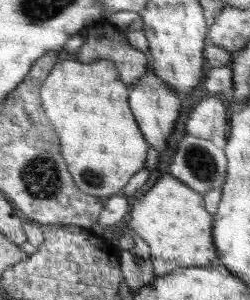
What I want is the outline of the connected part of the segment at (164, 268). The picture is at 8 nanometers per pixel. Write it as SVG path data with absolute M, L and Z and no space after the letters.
M169 173L163 175L134 201L129 213L129 228L149 245L155 277L178 268L220 265L212 237L214 215L205 209L203 193L189 188L177 177Z

